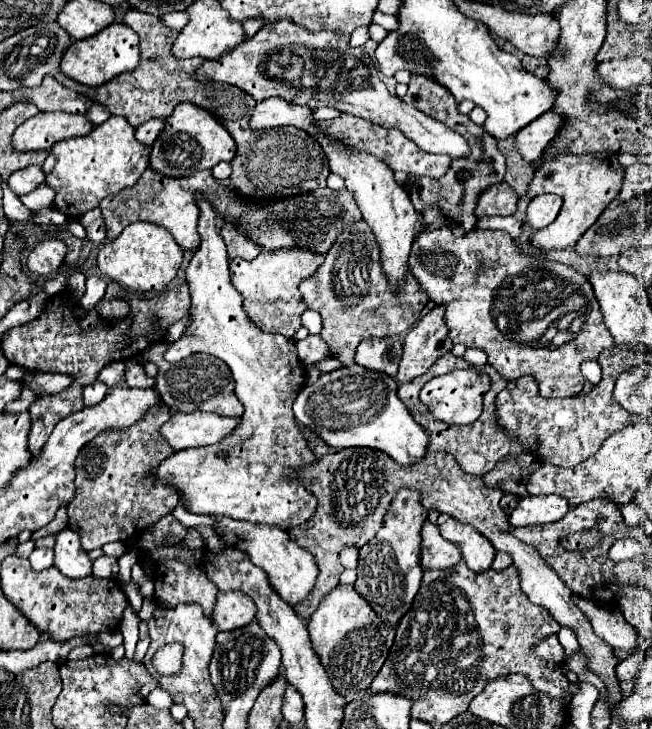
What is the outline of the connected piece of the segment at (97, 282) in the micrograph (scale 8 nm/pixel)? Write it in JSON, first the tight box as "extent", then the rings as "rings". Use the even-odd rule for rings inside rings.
{"extent":[79,276,107,310],"rings":[[[89,276],[85,282],[85,294],[83,294],[79,306],[85,310],[93,310],[97,306],[97,302],[103,298],[105,288],[107,288],[107,282],[101,276]]]}

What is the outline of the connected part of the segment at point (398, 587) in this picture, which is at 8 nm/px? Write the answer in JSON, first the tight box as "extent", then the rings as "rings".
{"extent":[357,488,427,624],"rings":[[[403,488],[393,496],[389,504],[389,512],[385,514],[383,526],[377,536],[359,550],[359,566],[357,566],[357,592],[373,606],[373,610],[385,618],[389,624],[397,624],[401,616],[411,608],[411,602],[421,584],[421,524],[427,512],[421,508],[421,494],[417,490]]]}

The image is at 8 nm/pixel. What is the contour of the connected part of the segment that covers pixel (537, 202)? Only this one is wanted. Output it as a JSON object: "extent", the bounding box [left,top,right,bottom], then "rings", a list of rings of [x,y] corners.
{"extent":[527,194,563,230],"rings":[[[557,194],[535,196],[527,208],[527,224],[537,230],[549,226],[557,218],[561,204],[563,204],[563,198]]]}

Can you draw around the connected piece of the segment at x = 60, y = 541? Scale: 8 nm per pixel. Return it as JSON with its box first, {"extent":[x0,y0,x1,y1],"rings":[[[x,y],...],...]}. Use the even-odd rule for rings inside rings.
{"extent":[55,530,93,578],"rings":[[[63,530],[57,536],[55,544],[55,566],[69,578],[85,578],[91,574],[93,562],[87,552],[81,548],[81,538],[77,532]]]}

